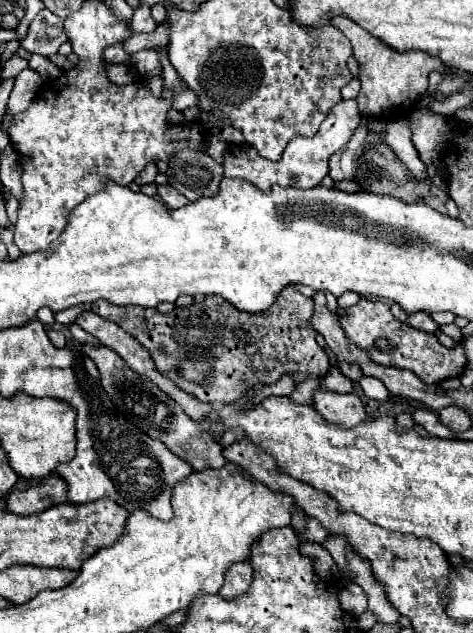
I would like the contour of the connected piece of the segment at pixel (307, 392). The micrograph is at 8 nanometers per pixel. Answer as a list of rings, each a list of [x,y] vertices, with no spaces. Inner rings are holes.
[[[311,378],[299,383],[289,395],[290,399],[297,404],[310,404],[314,391],[319,388],[321,378]]]

